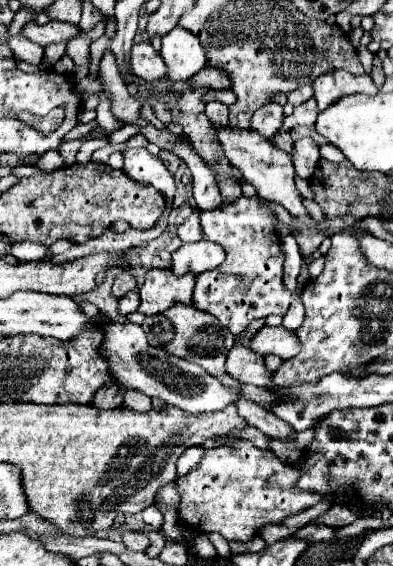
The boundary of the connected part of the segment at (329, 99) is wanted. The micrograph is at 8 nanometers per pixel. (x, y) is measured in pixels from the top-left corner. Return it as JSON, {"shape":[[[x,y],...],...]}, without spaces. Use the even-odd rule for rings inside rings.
{"shape":[[[337,70],[337,72],[319,76],[313,82],[313,88],[315,88],[315,100],[317,100],[319,110],[329,108],[335,100],[339,100],[347,94],[357,94],[357,92],[363,92],[369,96],[377,94],[377,86],[373,84],[371,76],[367,76],[367,74],[351,76],[345,70]]]}

